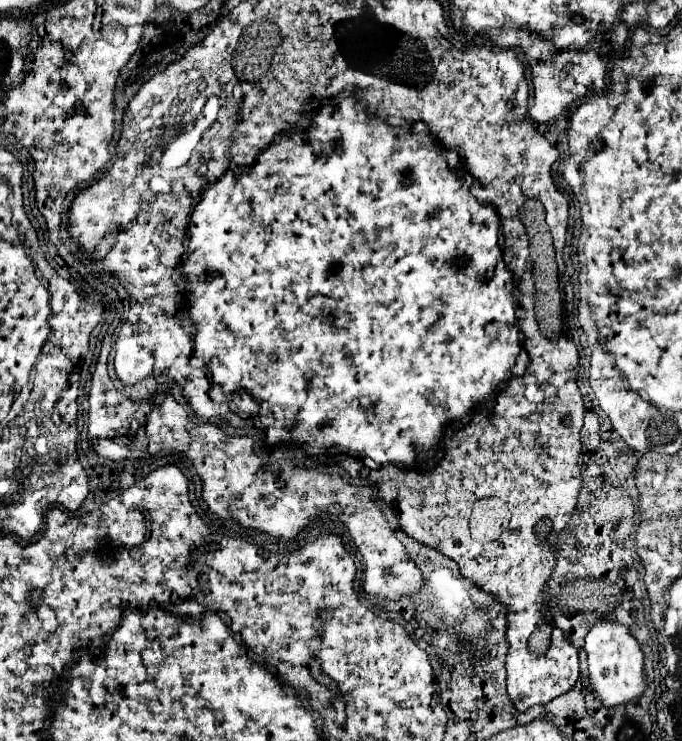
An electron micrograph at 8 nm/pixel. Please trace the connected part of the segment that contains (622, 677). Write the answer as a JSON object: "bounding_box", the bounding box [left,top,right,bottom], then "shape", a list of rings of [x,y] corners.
{"bounding_box":[585,619,647,707],"shape":[[[601,619],[593,623],[585,637],[585,651],[587,651],[589,679],[591,679],[593,691],[597,693],[597,699],[605,707],[629,703],[645,691],[647,685],[643,679],[643,651],[637,639],[629,633],[629,627],[613,619]]]}

